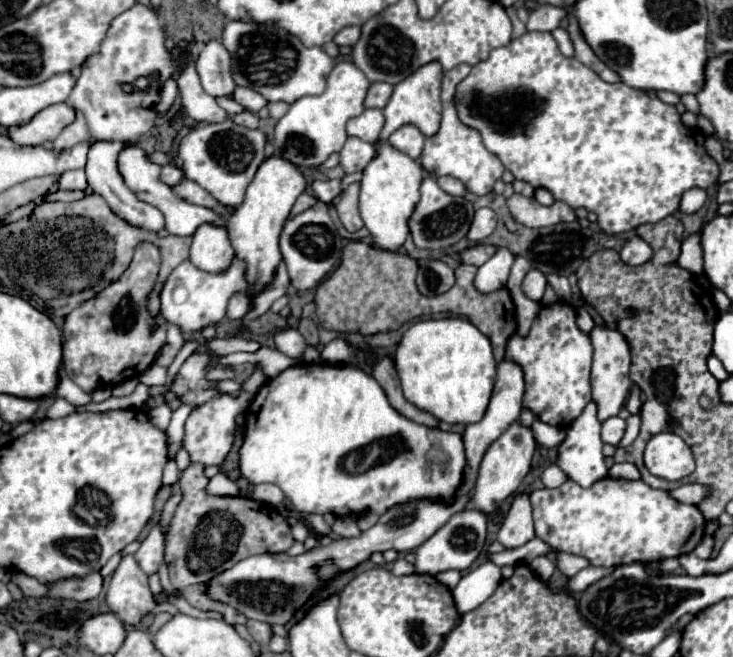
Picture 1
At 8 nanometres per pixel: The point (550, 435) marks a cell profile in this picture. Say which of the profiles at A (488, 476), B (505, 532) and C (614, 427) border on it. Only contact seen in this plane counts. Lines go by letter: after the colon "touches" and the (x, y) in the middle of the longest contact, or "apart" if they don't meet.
A: touches (534, 436)
B: apart
C: apart

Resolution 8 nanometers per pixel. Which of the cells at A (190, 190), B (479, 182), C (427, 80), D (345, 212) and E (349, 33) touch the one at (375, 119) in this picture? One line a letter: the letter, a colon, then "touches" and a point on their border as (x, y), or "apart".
A: apart
B: apart
C: touches (383, 125)
D: apart
E: apart

